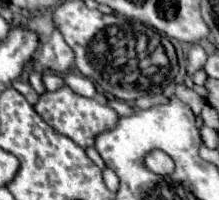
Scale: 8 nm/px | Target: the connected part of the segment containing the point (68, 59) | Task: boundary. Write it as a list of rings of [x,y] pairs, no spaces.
[[[58,29],[52,31],[50,39],[40,47],[40,53],[34,61],[34,73],[30,75],[30,85],[42,93],[42,71],[52,69],[58,73],[66,73],[74,63],[74,51],[64,41],[62,33]]]

